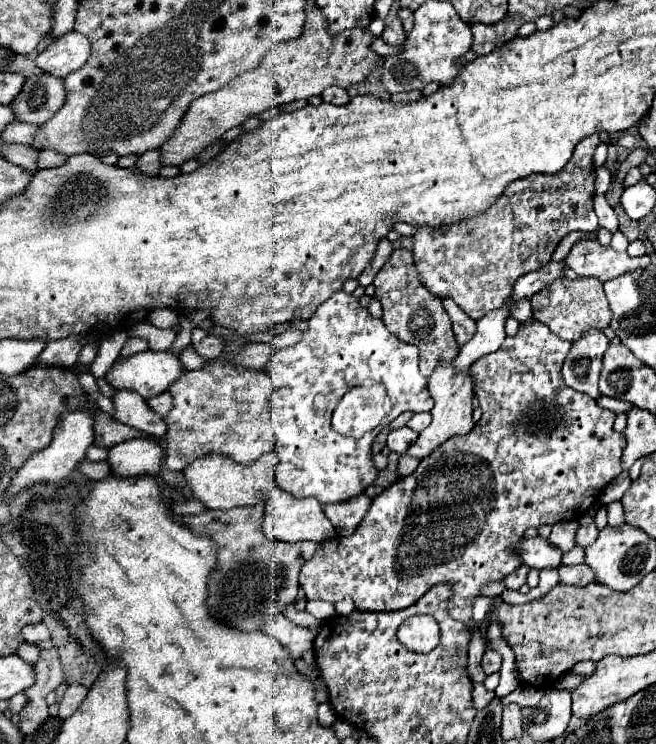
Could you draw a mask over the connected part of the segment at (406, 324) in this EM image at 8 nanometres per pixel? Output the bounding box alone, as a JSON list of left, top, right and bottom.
[373,248,459,376]

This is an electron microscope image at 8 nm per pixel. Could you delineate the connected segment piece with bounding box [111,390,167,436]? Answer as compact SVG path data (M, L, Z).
M115 390L115 394L111 396L111 402L115 406L113 418L117 422L133 426L153 436L165 436L165 430L167 430L165 422L147 406L145 398L141 398L133 390Z

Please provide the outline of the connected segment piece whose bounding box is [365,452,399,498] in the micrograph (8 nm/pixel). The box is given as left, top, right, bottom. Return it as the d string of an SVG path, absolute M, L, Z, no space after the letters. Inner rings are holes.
M391 452L391 454L389 454L389 464L387 464L387 468L381 470L381 472L377 474L377 480L375 480L371 486L367 486L367 490L365 490L365 494L367 494L369 498L375 498L377 494L381 494L387 486L391 486L391 484L397 480L397 460L399 460L399 456Z

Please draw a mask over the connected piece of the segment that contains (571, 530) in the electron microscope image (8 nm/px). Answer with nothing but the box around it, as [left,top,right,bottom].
[549,520,579,552]

